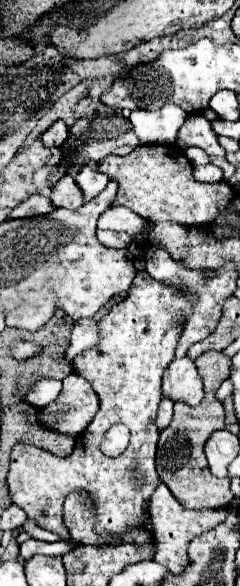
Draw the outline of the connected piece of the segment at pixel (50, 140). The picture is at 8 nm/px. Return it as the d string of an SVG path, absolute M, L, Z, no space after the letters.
M56 120L44 134L42 134L42 142L46 148L52 148L52 146L58 146L66 140L68 136L68 126L64 124L64 120Z

